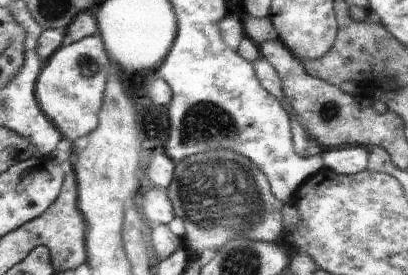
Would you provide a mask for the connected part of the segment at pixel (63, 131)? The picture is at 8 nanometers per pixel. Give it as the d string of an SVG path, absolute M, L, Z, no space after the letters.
M98 32L75 42L67 41L42 65L41 74L35 85L35 96L41 110L63 137L74 141L81 136L89 136L97 128L98 112L103 104L104 90L111 74L112 62Z

